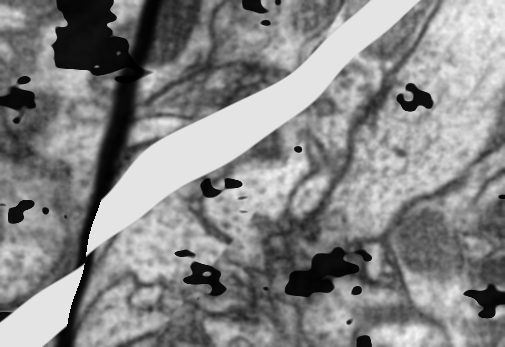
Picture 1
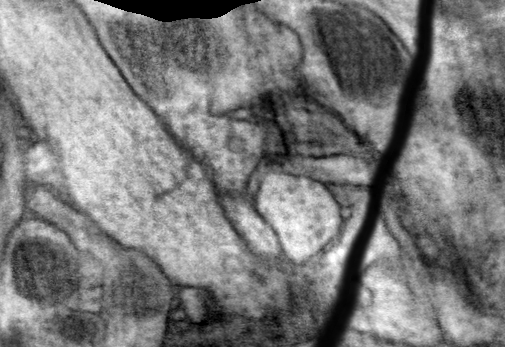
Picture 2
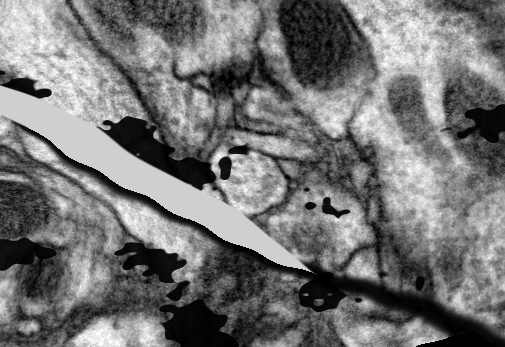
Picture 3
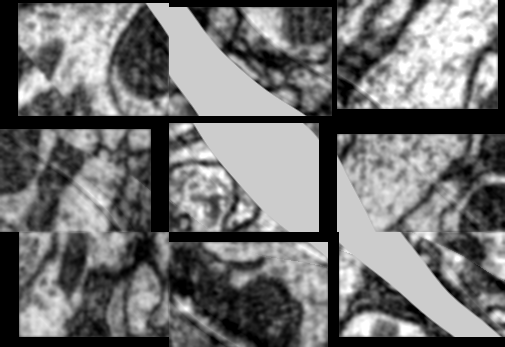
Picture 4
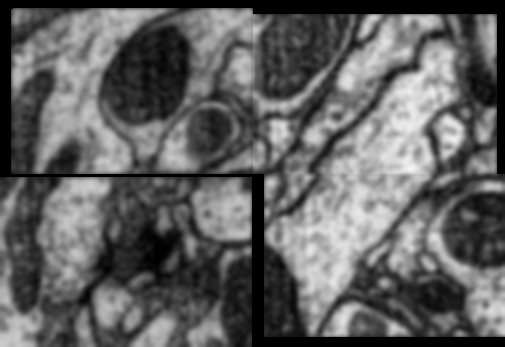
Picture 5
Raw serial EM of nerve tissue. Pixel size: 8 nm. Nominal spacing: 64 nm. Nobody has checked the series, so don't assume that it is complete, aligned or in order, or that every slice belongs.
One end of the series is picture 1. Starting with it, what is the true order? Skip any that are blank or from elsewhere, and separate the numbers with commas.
1, 2, 3, 4, 5

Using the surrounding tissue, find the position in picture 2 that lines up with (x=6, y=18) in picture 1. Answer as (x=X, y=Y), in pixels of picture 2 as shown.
(x=501, y=20)

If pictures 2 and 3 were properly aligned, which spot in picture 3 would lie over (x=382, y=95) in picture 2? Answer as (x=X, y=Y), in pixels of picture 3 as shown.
(x=327, y=77)

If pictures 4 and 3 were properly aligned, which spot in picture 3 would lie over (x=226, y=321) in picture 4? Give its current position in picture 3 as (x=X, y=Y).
(x=256, y=276)

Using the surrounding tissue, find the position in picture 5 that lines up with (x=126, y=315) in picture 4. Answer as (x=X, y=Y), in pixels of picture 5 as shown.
(x=95, y=320)

